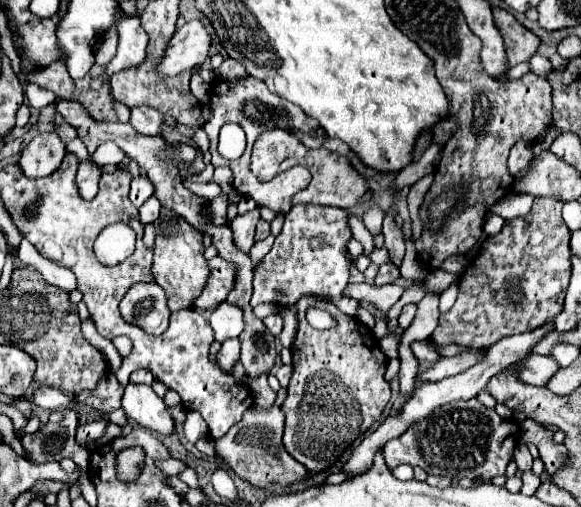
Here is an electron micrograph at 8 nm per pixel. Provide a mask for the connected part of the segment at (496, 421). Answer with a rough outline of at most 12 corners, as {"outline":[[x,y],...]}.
{"outline":[[479,399],[437,407],[385,443],[427,475],[489,481],[517,443]]}

